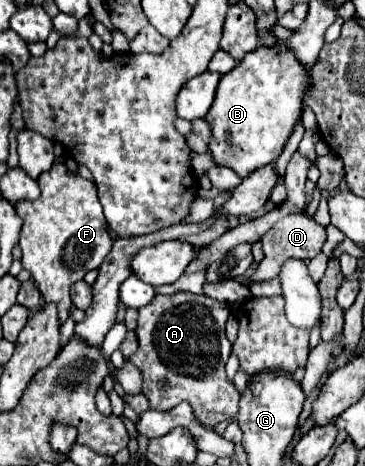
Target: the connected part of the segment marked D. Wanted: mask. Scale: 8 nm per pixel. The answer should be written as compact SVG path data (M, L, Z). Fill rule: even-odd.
M289 215L285 219L281 219L275 227L271 227L271 231L267 231L267 235L263 235L261 243L263 243L263 253L265 253L265 259L259 263L255 275L247 281L253 283L253 281L265 281L265 279L273 279L279 275L283 263L287 259L311 259L315 257L323 243L325 243L327 235L325 235L325 227L317 225L313 221L313 217L305 217L305 215Z

